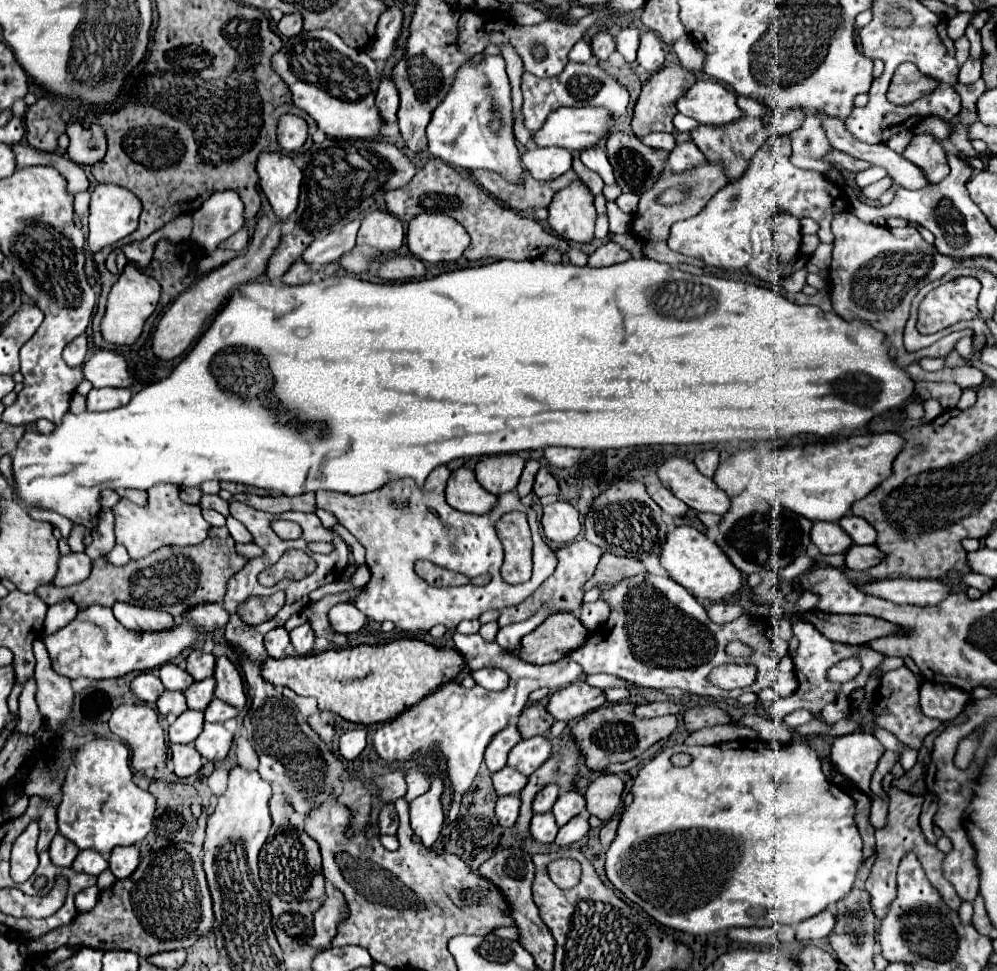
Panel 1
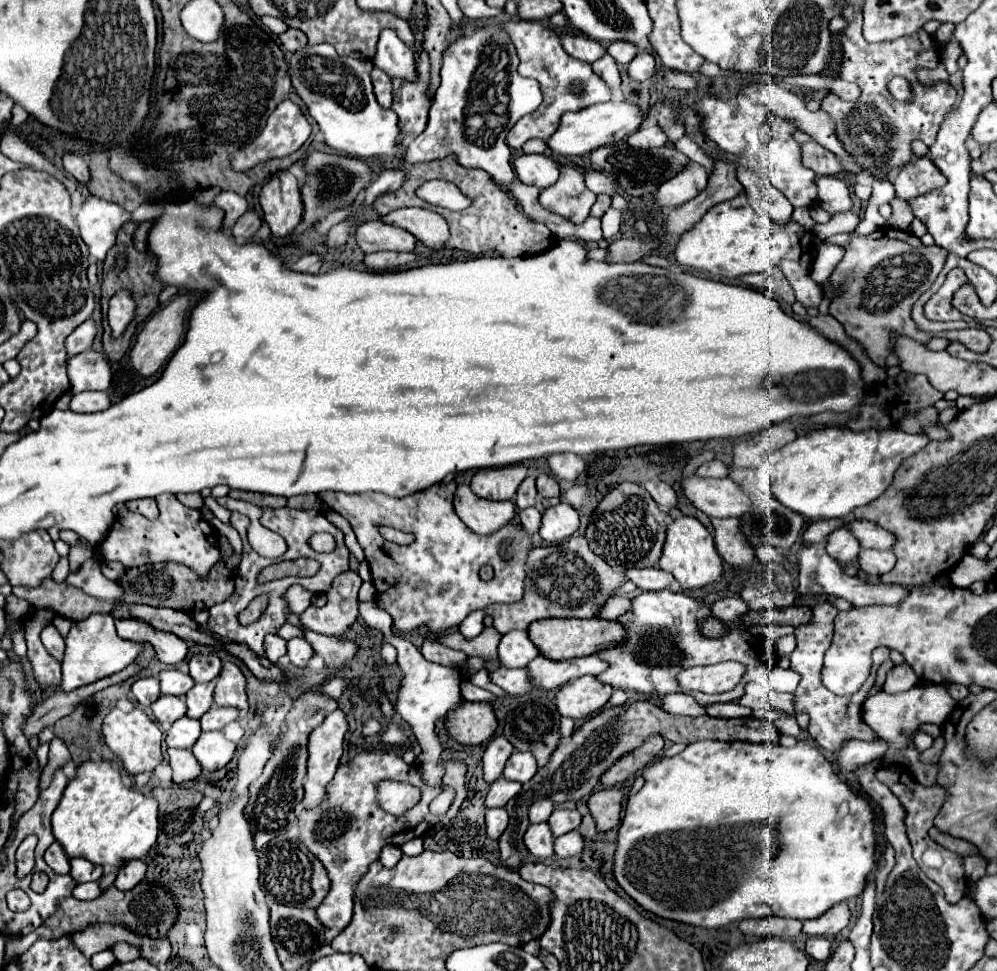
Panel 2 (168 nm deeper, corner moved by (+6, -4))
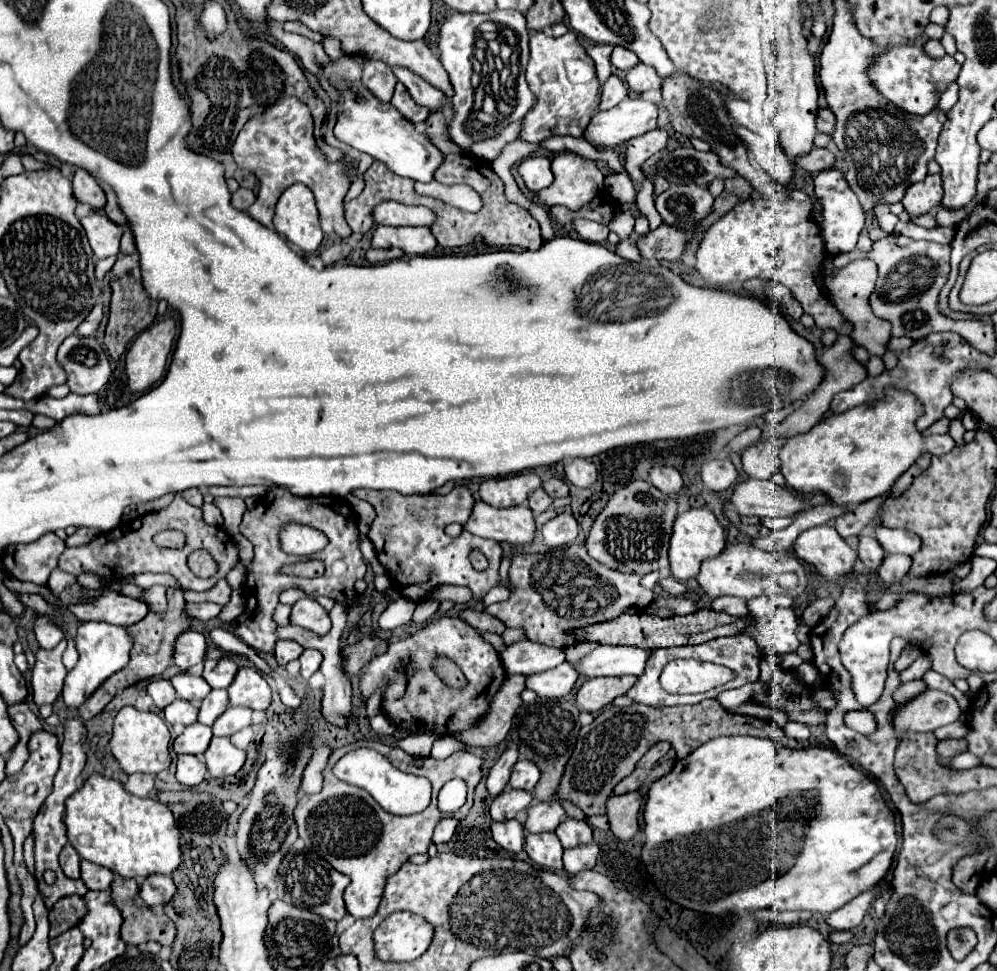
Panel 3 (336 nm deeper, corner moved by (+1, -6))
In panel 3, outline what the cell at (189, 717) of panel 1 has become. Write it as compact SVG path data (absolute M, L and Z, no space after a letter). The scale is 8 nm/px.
M195 722L191 726L185 728L185 732L181 736L175 738L173 742L173 750L177 754L203 754L211 742L211 728Z

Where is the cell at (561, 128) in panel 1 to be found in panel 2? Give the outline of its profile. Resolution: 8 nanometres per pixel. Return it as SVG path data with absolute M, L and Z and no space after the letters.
M626 100L588 106L588 108L580 110L580 112L564 114L564 118L560 122L560 128L548 140L548 146L550 146L550 150L554 154L560 154L560 156L582 156L582 154L588 154L588 152L592 152L596 148L616 144L624 136L636 132L640 128L640 124L642 124L642 118L644 118L644 112L640 110L640 106L630 104Z

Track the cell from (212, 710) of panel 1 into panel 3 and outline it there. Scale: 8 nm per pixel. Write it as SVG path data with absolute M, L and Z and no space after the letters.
M227 708L221 718L213 724L213 736L231 736L237 730L251 724L251 710L249 708Z

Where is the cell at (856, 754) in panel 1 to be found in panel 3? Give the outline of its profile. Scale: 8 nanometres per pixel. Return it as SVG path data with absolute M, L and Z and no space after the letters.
M963 752L961 756L953 756L951 760L947 760L945 762L945 766L947 768L951 768L951 770L965 770L965 768L975 768L975 766L979 766L981 762L979 762L979 758L977 756L971 756L969 752Z

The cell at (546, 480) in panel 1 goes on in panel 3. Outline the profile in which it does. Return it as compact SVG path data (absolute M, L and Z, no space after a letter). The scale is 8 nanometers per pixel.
M549 478L547 482L543 482L543 490L551 496L551 498L559 498L559 496L567 496L567 484L559 478Z

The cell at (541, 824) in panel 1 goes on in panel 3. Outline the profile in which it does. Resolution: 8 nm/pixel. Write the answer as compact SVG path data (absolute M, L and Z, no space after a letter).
M553 832L527 834L525 836L525 852L541 868L547 868L547 870L553 870L553 872L563 870L563 862L561 862L563 846Z

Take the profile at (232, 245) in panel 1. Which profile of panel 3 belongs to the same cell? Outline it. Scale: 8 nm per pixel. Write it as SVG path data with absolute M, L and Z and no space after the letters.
M285 98L283 102L277 102L275 106L267 108L261 116L251 118L245 128L239 132L233 148L231 148L233 160L237 168L255 172L255 176L261 182L259 196L255 204L247 210L247 214L257 220L259 224L271 228L271 218L273 218L273 208L281 192L295 184L303 182L311 188L315 200L317 200L317 210L321 218L329 218L333 222L333 230L347 238L351 234L345 218L343 218L343 198L351 186L351 178L345 174L342 160L328 162L315 148L315 138L313 138L313 116L309 108L297 100L297 98Z

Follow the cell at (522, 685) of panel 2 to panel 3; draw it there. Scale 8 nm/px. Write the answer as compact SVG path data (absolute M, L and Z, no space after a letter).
M559 664L553 670L545 670L533 676L527 676L525 688L533 690L541 698L563 698L571 692L573 684L577 680L577 672L567 664Z

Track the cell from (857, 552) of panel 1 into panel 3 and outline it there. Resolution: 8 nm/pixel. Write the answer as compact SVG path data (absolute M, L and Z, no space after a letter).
M885 554L885 560L881 562L881 568L877 570L879 578L885 584L903 584L903 580L907 578L911 566L911 558L905 554Z

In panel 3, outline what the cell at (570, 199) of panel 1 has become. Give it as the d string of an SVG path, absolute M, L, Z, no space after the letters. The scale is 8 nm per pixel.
M561 152L553 158L555 180L549 188L541 190L539 202L545 206L565 206L569 210L579 210L589 204L597 192L603 188L603 172L595 162L585 160L571 152Z

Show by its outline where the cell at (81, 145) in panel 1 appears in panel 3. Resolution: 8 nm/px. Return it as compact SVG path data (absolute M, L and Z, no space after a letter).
M77 168L73 174L73 194L79 202L85 202L93 208L103 208L105 206L105 192L99 186L99 182L87 172Z

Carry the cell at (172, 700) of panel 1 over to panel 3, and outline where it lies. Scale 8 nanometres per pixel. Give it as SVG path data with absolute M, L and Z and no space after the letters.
M175 700L173 704L169 704L167 708L163 708L163 714L165 714L165 720L169 724L183 724L183 726L189 726L193 722L197 722L197 708L185 700Z

